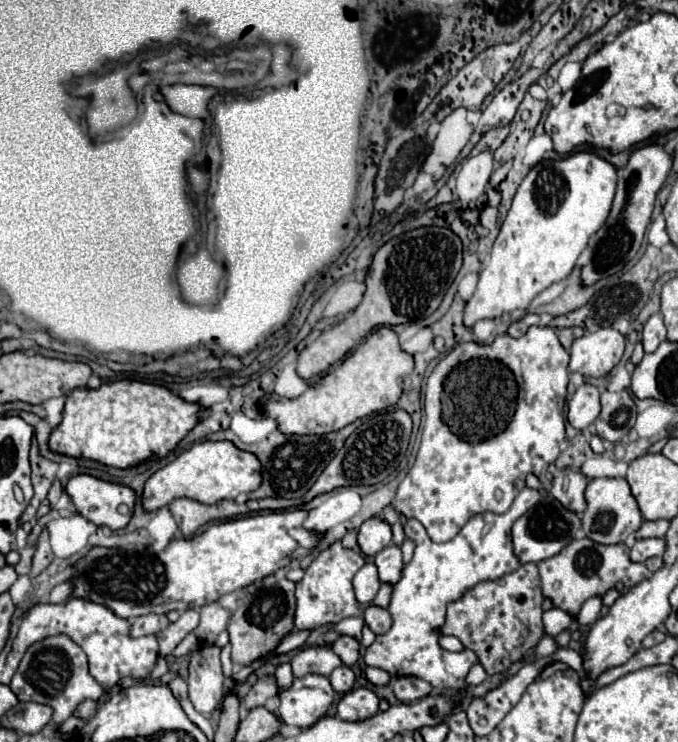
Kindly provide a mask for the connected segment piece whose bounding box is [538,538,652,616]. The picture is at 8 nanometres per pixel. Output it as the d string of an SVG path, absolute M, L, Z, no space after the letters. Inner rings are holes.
M590 538L572 540L560 554L542 560L538 564L540 568L540 580L542 580L542 592L546 598L554 602L556 608L576 616L580 612L580 606L592 598L592 596L604 596L610 588L614 588L616 582L622 582L624 586L632 588L634 584L648 580L652 572L638 562L630 560L630 548L624 544L604 546Z

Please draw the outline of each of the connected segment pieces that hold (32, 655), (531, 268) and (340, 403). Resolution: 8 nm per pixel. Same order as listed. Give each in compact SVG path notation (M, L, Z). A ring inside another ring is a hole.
M64 634L44 638L30 646L10 682L10 688L20 702L38 702L50 706L52 720L56 724L70 718L80 702L98 700L104 692L102 686L88 674L88 658L84 650Z
M578 152L560 160L542 160L538 162L518 186L514 194L512 206L502 222L500 234L492 246L488 264L480 270L480 280L474 296L468 300L464 308L464 326L472 328L478 320L484 318L500 318L504 312L512 312L516 308L528 308L530 302L546 290L550 284L564 280L580 252L586 248L590 236L598 232L598 228L606 222L612 200L616 192L616 168L606 160L598 158L590 152Z
M392 328L374 330L352 354L342 360L342 366L328 372L312 384L300 398L288 400L276 394L264 396L264 414L278 422L284 434L328 434L364 418L376 410L394 406L402 396L404 378L414 370L414 358L398 344Z

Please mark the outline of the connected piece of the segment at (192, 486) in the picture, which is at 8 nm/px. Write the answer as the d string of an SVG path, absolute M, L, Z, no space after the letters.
M196 442L184 450L176 460L154 472L144 484L142 508L154 512L168 506L176 498L190 498L200 504L216 504L220 500L234 500L242 492L252 492L260 486L260 462L254 454L238 450L232 442Z

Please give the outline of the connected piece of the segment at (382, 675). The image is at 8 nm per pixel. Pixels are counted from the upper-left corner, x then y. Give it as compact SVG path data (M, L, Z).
M366 668L366 678L374 686L386 686L390 682L390 674L386 670L380 670L380 668Z

